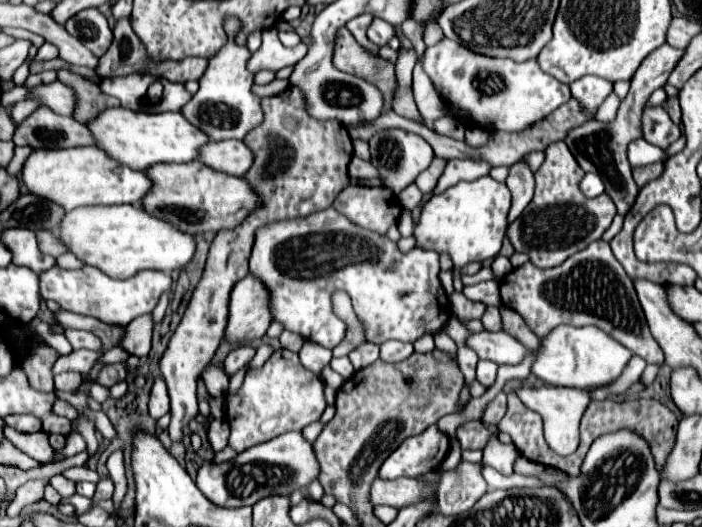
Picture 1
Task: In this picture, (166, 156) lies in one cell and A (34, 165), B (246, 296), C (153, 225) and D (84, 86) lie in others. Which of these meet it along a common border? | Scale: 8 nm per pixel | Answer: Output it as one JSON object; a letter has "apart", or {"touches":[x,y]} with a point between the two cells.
{"A":{"touches":[119,160]},"B":"apart","C":"apart","D":{"touches":[102,113]}}

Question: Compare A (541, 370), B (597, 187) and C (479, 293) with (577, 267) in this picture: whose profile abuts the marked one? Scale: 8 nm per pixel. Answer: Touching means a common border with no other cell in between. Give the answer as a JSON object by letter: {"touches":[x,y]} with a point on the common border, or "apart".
{"A":{"touches":[596,328]},"B":"apart","C":{"touches":[499,292]}}

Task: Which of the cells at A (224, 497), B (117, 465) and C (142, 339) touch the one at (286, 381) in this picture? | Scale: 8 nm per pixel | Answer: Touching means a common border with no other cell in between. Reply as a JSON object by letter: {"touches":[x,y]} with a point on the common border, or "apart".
{"A":{"touches":[269,440]},"B":"apart","C":"apart"}

